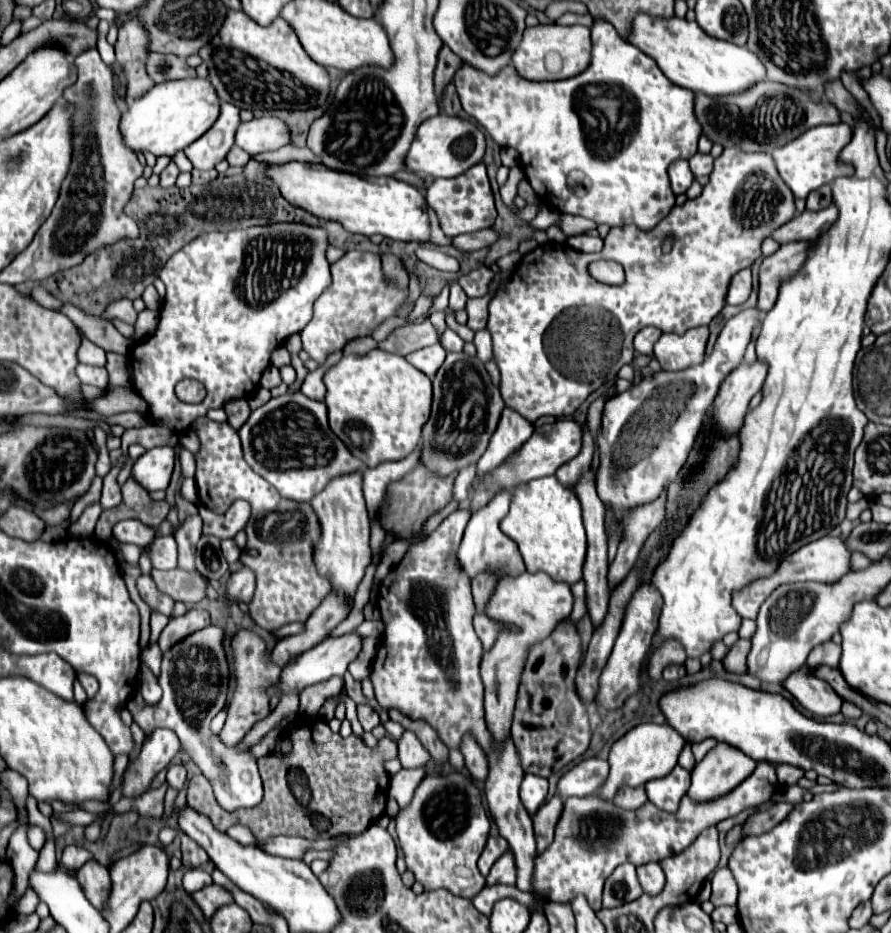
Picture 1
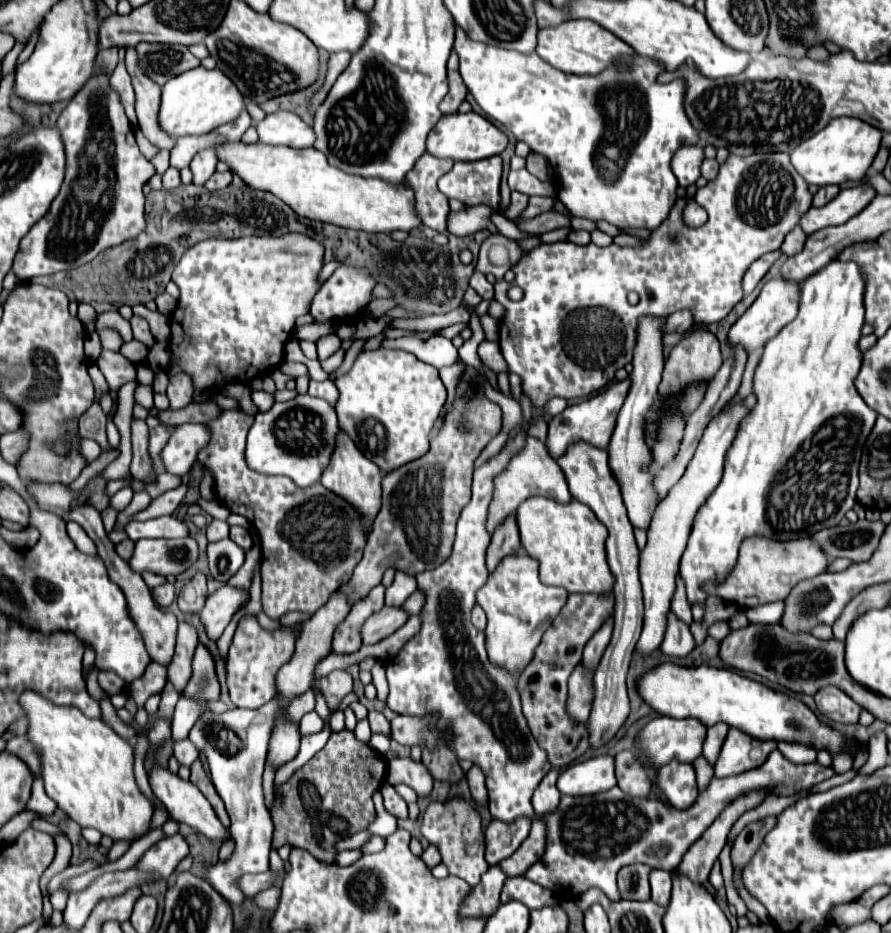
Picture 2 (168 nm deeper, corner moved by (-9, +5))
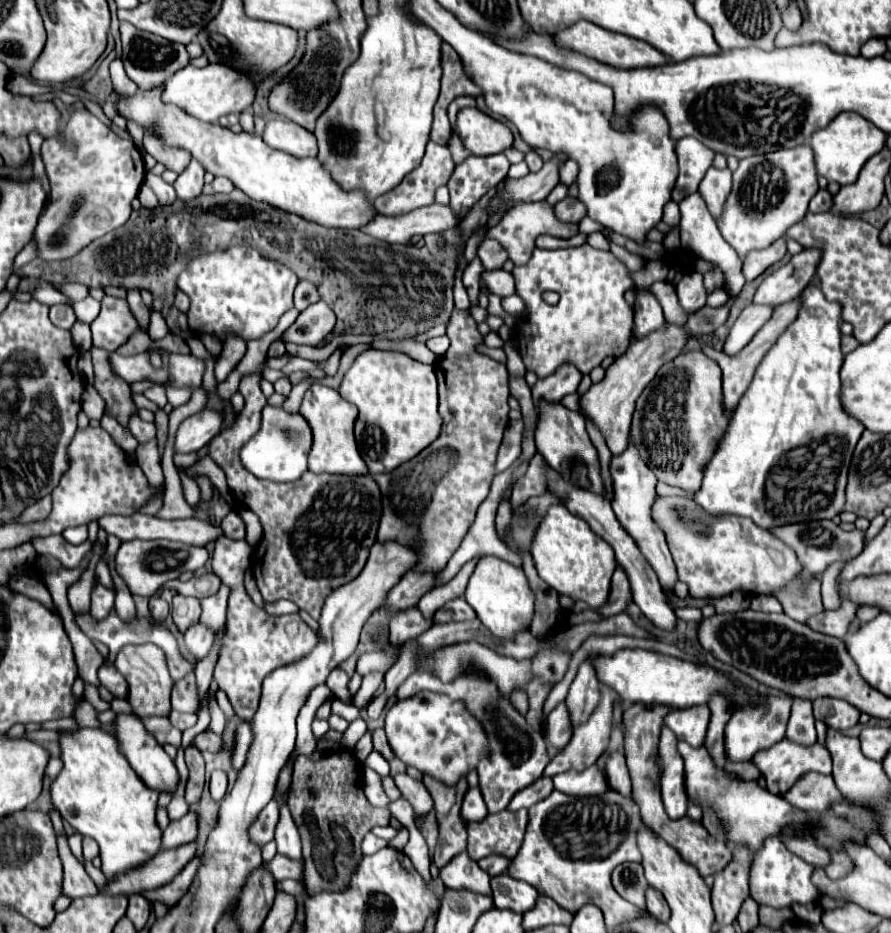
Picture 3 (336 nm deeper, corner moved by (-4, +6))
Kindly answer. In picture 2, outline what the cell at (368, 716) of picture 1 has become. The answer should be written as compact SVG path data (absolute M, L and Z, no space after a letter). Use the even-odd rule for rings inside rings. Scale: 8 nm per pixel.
M369 712L369 724L371 724L373 732L389 736L389 722L381 712Z

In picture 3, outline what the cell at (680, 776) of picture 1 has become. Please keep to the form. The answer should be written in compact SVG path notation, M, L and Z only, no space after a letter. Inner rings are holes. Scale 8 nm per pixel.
M662 729L660 735L660 765L662 765L662 801L670 819L686 815L686 779L684 779L684 761L676 749L676 737L670 729Z

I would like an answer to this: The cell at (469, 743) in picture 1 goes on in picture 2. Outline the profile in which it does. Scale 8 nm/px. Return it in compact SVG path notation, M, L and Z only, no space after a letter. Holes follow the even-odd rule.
M473 766L467 772L467 782L469 782L469 790L473 796L473 802L477 806L487 806L487 788L485 788L485 776L481 774L481 770L477 766Z

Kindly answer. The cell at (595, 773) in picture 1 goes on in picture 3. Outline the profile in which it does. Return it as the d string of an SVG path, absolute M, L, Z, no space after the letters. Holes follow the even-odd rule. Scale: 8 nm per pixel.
M598 765L584 771L566 771L554 777L554 789L570 795L598 795L608 789L606 775Z

